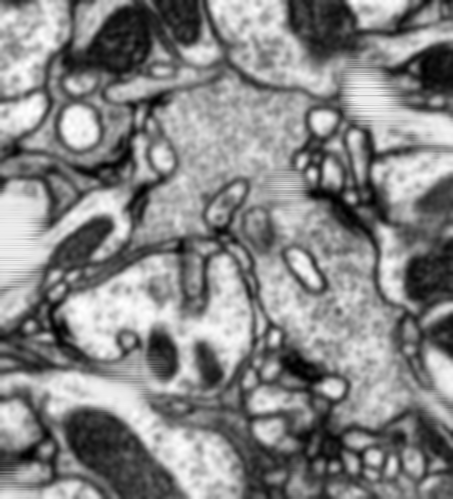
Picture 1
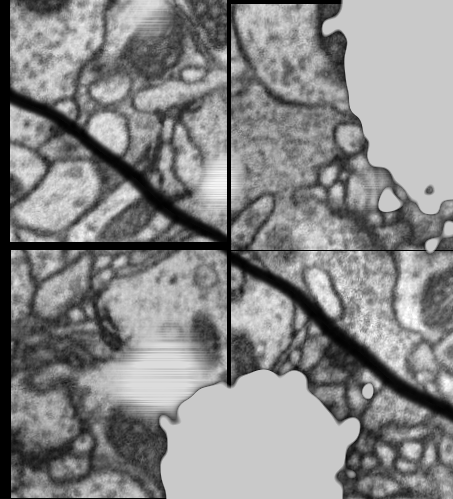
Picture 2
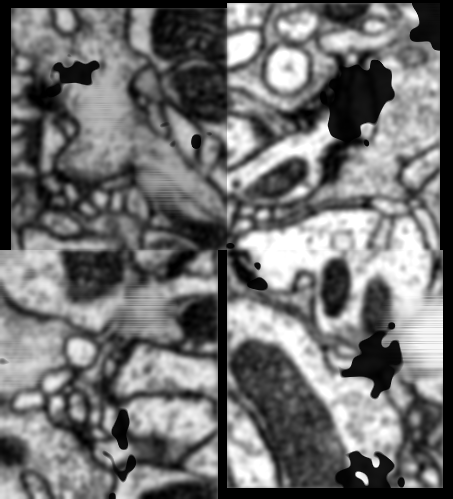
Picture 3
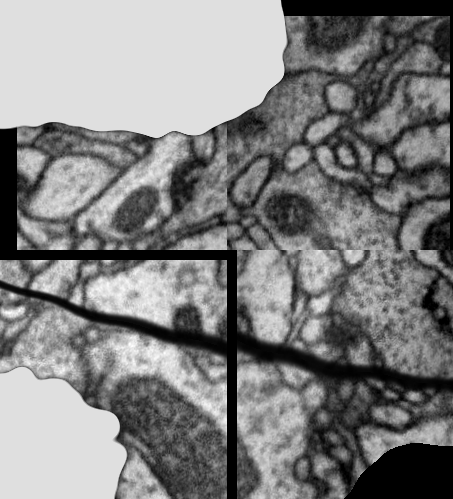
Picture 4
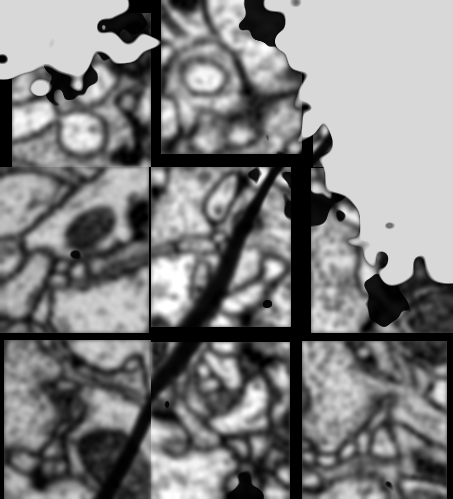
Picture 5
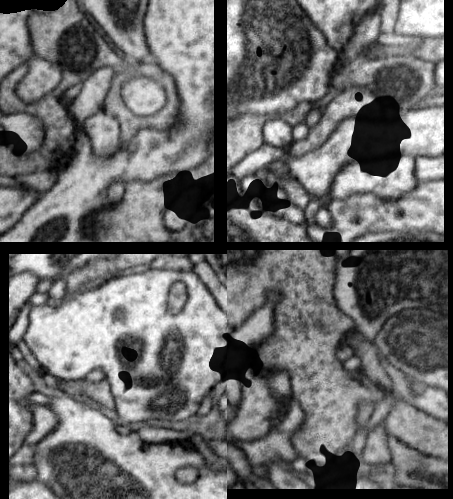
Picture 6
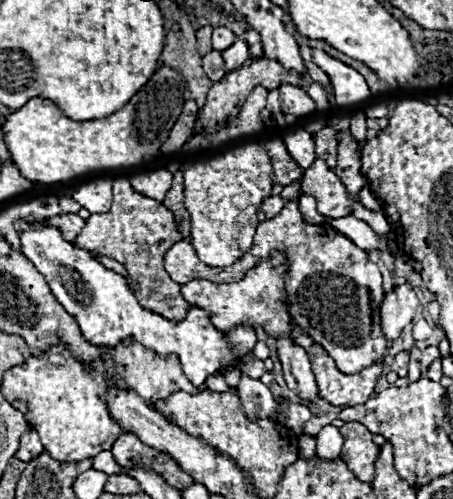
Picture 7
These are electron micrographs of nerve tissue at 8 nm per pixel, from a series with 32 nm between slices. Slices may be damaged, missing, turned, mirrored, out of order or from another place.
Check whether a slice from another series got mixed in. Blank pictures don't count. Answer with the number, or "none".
7

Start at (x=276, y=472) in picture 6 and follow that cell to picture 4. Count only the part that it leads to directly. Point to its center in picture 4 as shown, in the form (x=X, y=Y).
(x=392, y=415)

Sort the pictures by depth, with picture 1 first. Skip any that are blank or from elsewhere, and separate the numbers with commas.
1, 2, 3, 4, 5, 6

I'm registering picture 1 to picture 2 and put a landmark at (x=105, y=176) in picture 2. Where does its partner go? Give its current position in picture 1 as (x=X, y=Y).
(x=58, y=197)

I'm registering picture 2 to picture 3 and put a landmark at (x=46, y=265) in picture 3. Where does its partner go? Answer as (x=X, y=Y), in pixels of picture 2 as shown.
(x=304, y=58)

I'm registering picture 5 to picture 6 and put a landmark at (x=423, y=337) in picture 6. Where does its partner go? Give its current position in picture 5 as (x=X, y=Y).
(x=449, y=321)

